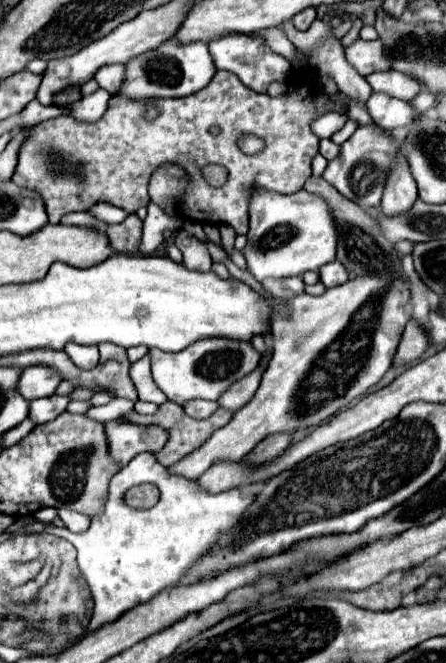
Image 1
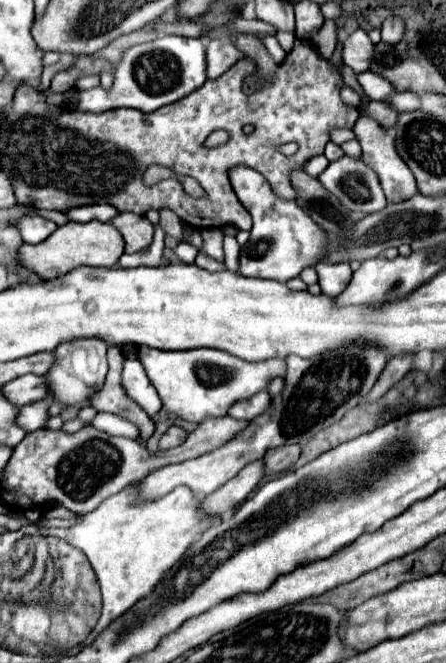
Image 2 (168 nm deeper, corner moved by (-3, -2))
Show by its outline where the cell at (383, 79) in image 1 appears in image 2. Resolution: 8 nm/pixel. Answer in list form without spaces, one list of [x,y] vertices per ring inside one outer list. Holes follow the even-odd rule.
[[[365,71],[363,75],[357,75],[365,95],[369,95],[369,99],[379,99],[385,101],[385,97],[391,97],[395,93],[395,87],[391,87],[391,81],[383,79],[381,75],[373,73],[373,71]]]

